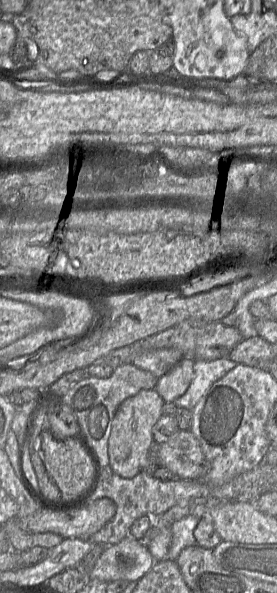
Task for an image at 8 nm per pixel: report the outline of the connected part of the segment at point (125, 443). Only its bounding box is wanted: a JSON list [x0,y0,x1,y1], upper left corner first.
[108,389,163,479]

